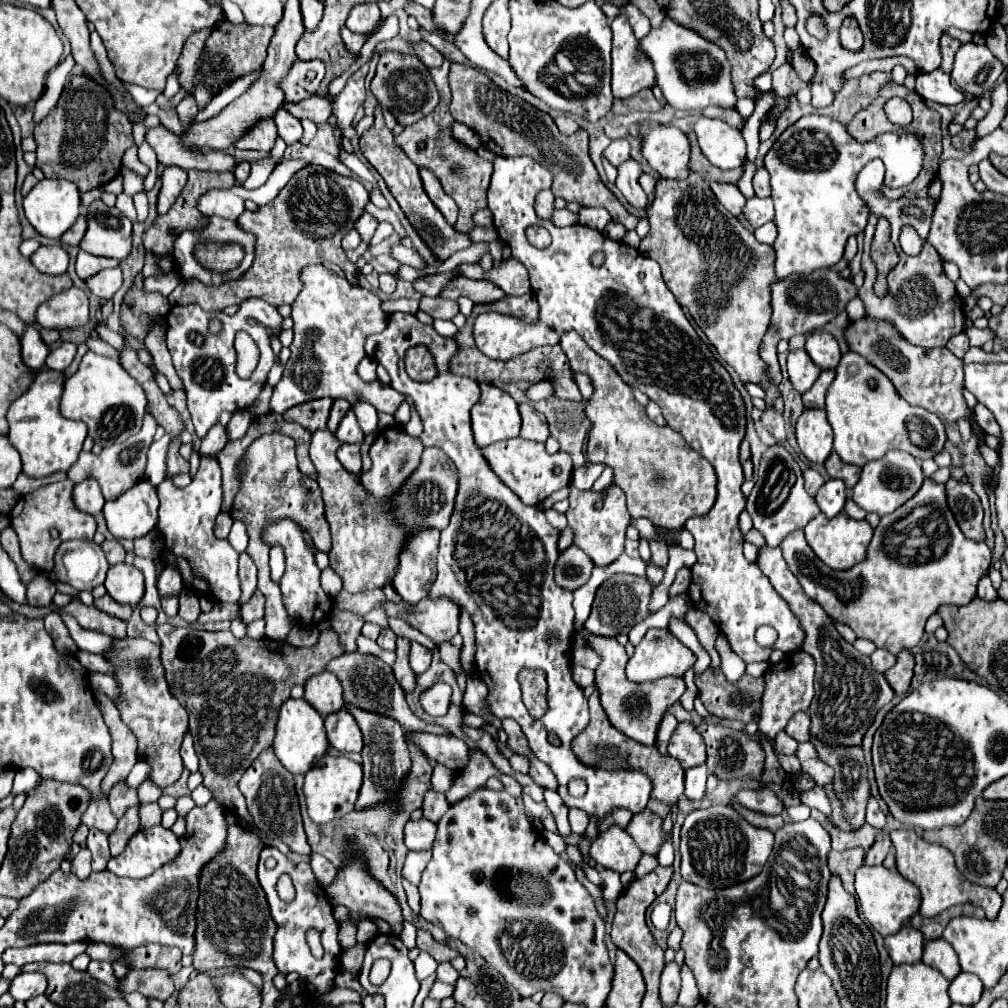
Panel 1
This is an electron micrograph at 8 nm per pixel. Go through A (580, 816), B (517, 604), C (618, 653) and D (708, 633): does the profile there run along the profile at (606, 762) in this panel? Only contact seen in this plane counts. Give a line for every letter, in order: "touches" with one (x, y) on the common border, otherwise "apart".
A: apart
B: touches (601, 768)
C: touches (613, 725)
D: apart

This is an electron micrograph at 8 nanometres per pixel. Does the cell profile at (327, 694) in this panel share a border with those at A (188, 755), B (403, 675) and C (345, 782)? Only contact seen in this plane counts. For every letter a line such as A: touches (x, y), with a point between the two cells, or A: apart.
A: apart
B: apart
C: apart

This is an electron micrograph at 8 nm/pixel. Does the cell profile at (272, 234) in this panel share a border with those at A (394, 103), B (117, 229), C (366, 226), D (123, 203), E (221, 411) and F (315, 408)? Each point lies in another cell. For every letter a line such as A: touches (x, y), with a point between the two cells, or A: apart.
A: apart
B: apart
C: touches (359, 218)
D: apart
E: touches (199, 307)
F: apart

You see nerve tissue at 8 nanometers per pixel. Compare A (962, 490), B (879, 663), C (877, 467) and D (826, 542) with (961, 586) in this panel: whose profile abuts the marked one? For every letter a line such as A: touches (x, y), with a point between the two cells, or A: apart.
A: touches (955, 518)
B: touches (887, 649)
C: touches (905, 501)
D: touches (829, 565)

